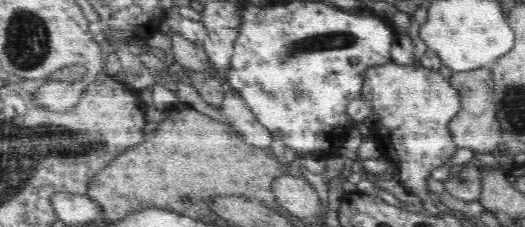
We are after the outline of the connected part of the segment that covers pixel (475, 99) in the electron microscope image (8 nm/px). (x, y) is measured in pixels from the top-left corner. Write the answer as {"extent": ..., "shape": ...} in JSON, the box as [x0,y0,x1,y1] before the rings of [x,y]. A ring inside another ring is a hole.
{"extent":[448,68,506,154],"shape":[[[479,68],[470,72],[453,72],[449,81],[459,93],[461,101],[461,109],[450,121],[448,127],[455,145],[459,149],[472,149],[473,152],[496,154],[499,150],[499,144],[506,138],[506,135],[499,130],[500,123],[495,117],[491,68]]]}

